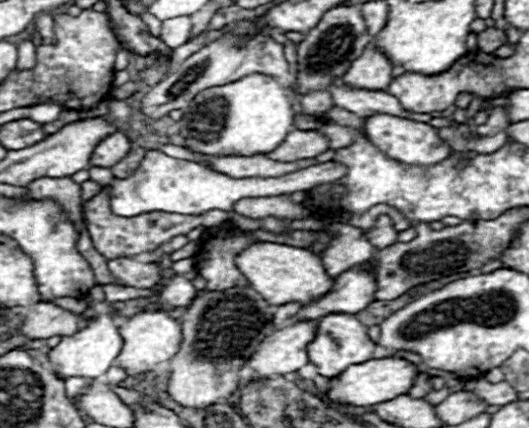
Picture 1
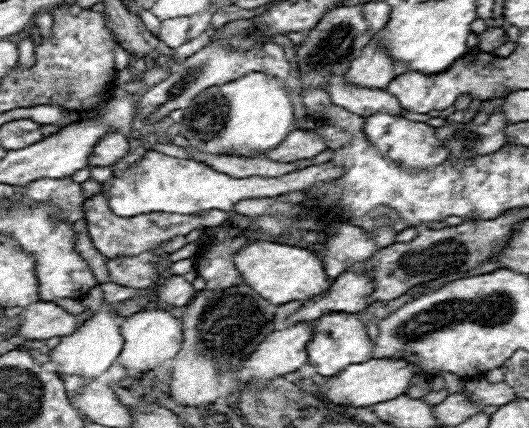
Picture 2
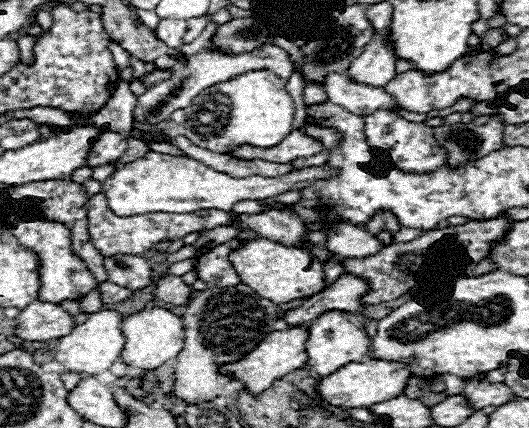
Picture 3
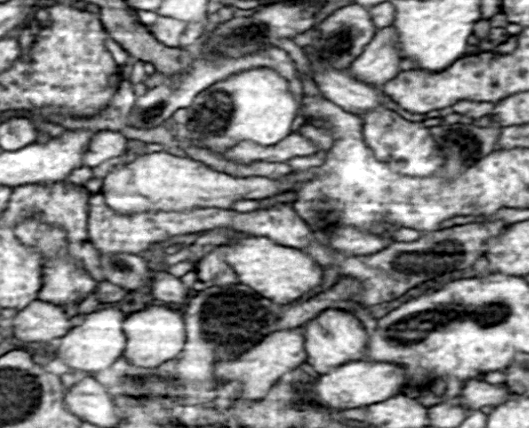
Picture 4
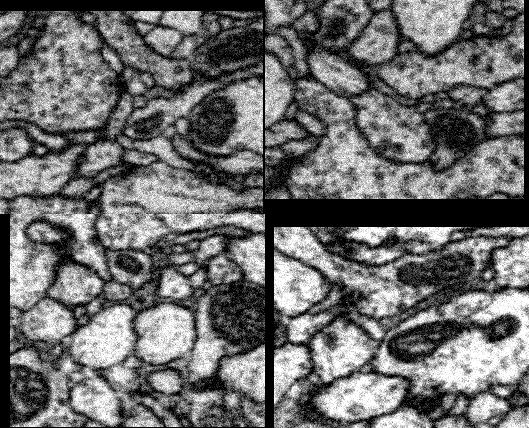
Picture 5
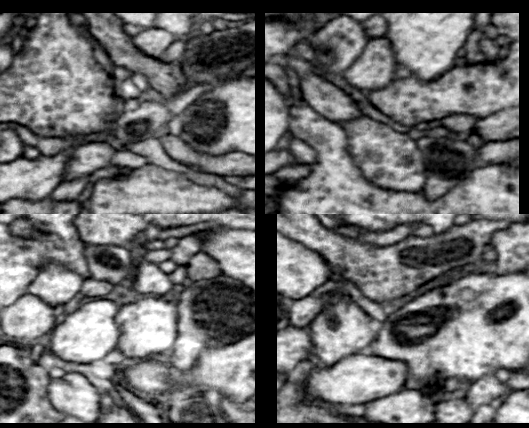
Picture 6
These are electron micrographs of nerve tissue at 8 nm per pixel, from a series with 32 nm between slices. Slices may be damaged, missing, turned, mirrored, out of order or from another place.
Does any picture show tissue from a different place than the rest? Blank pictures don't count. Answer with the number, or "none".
none

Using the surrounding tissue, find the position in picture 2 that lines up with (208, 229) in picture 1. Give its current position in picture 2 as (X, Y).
(208, 229)

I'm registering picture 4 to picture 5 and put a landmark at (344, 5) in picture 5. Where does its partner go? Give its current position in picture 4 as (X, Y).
(349, 20)

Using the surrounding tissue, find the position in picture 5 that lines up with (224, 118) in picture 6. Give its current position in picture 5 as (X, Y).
(232, 117)

